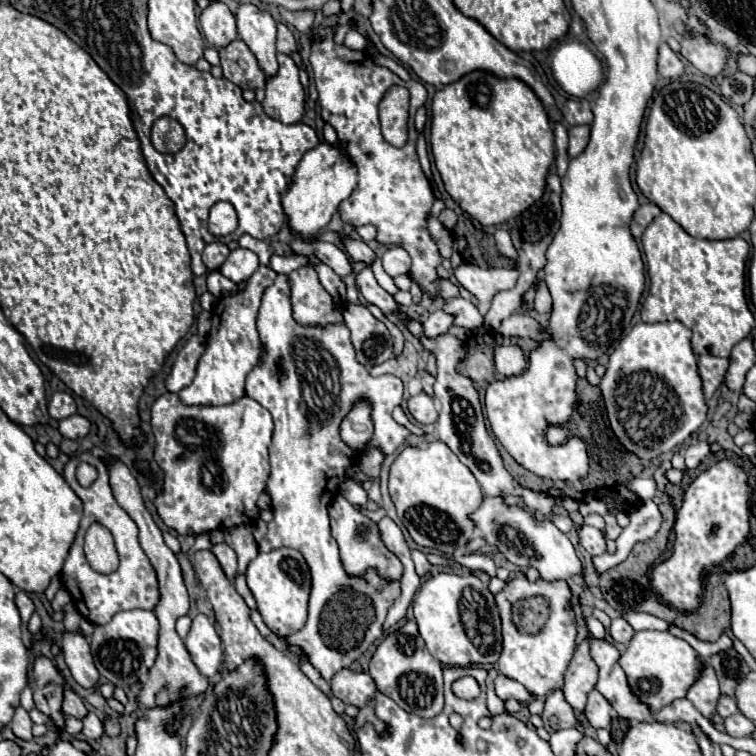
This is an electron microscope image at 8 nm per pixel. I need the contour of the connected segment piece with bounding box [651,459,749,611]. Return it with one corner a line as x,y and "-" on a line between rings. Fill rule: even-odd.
725,459
703,471
685,491
685,501
677,511
675,535
673,555
651,571
651,583
667,605
695,611
703,593
703,573
725,561
749,535
749,491
743,467

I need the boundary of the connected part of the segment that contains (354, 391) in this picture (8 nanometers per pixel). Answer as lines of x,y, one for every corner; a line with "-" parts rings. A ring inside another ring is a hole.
277,275
273,285
265,289
257,315
263,357
245,381
247,395
271,413
275,425
269,449
271,477
267,483
275,517
269,523
265,539
259,543
259,551
291,547
305,557
311,571
309,615
303,629
289,635
287,641
303,647
311,665
325,681
331,681
337,671
351,667
381,637
385,615
401,595
399,583
383,581
373,569
363,579
353,579
343,571
337,543
329,531
327,507
347,479
345,469
357,461
357,455
339,439
339,423
355,401
369,399
375,423
369,447
381,447
389,455
405,443
411,431
391,417
403,397
401,379
395,375
371,377
355,361
349,329
343,323
325,327
299,325
293,319
289,295
287,275
-
343,591
347,597
349,593
357,593
363,601
335,601

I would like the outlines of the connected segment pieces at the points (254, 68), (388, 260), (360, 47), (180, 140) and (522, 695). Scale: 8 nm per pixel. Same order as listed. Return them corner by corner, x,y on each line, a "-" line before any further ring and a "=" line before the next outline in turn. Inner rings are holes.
235,39
223,49
219,49
219,57
223,77
235,83
237,87
251,91
265,87
265,73
259,67
251,49
241,39
=
391,245
391,247
385,251
385,255
383,255
381,259
383,259
383,269
385,269
391,277
409,273
411,257
409,257
409,253
407,253
403,247
=
349,31
347,37
344,39
344,44
349,49
357,49
357,51
365,51
367,49
367,43
365,43
365,37
359,33
359,31
=
161,117
153,125
151,141
161,153
177,153
185,145
185,131
175,119
=
499,673
499,677
495,679
495,693
499,699
517,699
519,703
529,703
531,701
531,693
515,679
509,679
505,675

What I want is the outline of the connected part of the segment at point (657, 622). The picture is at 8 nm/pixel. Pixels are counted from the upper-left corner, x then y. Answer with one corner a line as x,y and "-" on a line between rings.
629,613
629,615
625,615
625,619
629,621
629,625
631,625
635,631
641,631
641,629
667,631
667,629
671,627
671,623
667,623
665,619
659,619
659,617
649,615
649,613

